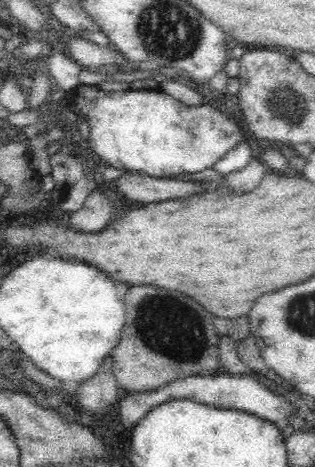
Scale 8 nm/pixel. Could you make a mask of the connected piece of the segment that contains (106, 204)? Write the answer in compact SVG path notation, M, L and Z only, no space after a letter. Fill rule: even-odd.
M93 190L85 200L81 209L70 212L70 224L77 231L97 233L111 221L113 203L107 196L98 190Z

